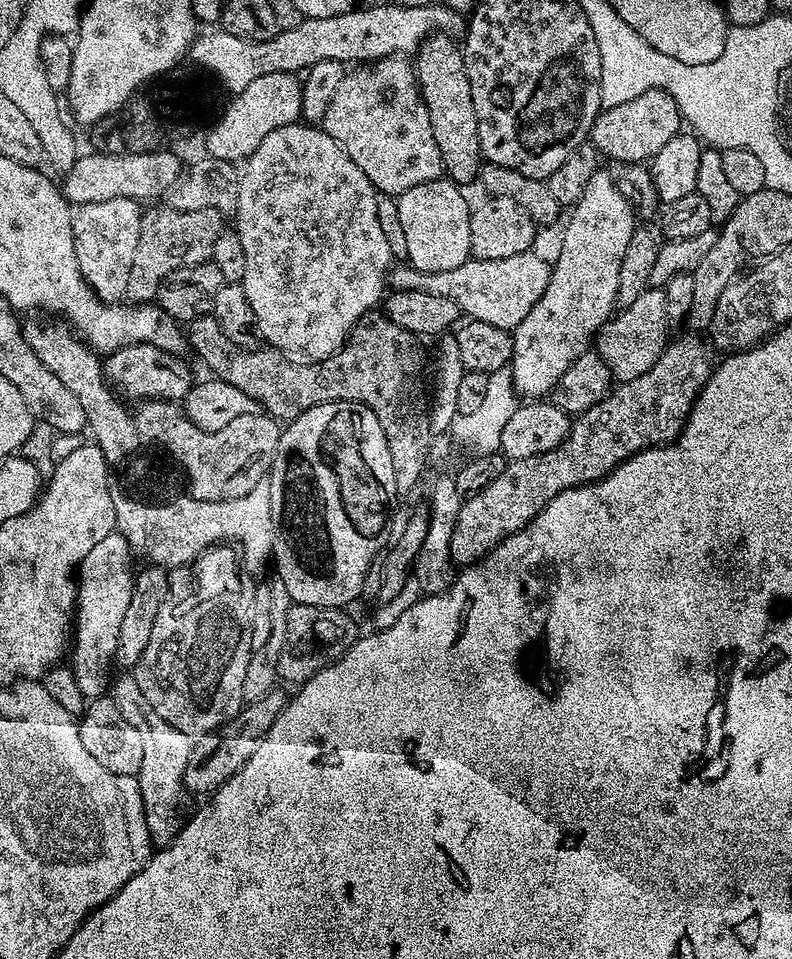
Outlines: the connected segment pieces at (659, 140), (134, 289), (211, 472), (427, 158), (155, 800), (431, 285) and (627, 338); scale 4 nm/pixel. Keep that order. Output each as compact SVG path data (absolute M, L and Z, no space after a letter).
M655 88L646 90L646 94L638 98L623 100L622 106L603 109L592 127L590 143L596 147L601 157L609 156L612 160L625 160L625 165L636 166L641 162L651 161L652 157L658 154L658 150L662 150L662 146L666 146L666 142L670 142L670 138L674 138L681 130L682 117L678 110L678 102L674 102L674 98L670 98L666 90Z
M161 206L143 213L140 218L138 234L138 250L134 250L134 266L130 266L130 282L128 283L127 299L132 302L152 302L158 294L158 286L171 272L186 266L206 264L214 254L214 242L220 232L225 231L225 217L218 210L178 210Z
M167 400L143 401L133 413L141 438L150 436L171 445L183 475L186 474L189 496L198 501L228 501L248 494L252 486L271 471L276 457L280 433L279 421L264 412L234 418L218 431L204 431L189 420L176 420L176 404Z
M394 55L369 63L367 68L368 80L345 78L338 86L322 121L324 132L340 143L354 163L366 166L377 193L397 197L410 186L441 179L445 175L442 154L434 142L413 65Z
M120 675L122 676L115 677L111 685L110 695L122 718L126 718L126 722L130 722L130 726L134 726L134 730L138 730L142 738L142 766L135 777L142 794L146 830L153 845L166 846L182 831L186 823L184 771L186 762L190 762L194 740L182 730L174 730L174 726L170 726L162 718L158 718L158 714L154 714L154 706L150 706L142 690L138 690L135 675Z
M529 250L522 254L514 254L514 258L493 260L470 258L462 262L462 266L454 266L454 270L438 272L423 272L411 266L396 266L389 271L386 280L398 292L410 290L450 298L450 302L457 304L467 319L490 322L490 326L515 330L522 318L530 314L538 298L542 298L548 280L552 277L549 261L544 261L534 253L535 251Z
M649 288L642 294L638 294L635 302L630 302L630 306L620 308L603 326L600 327L594 341L595 351L606 362L606 366L612 372L612 379L616 382L627 382L638 378L638 374L646 374L646 370L650 370L650 366L654 366L654 362L658 362L658 358L664 349L668 347L670 339L670 325L666 318L666 294L663 288Z

